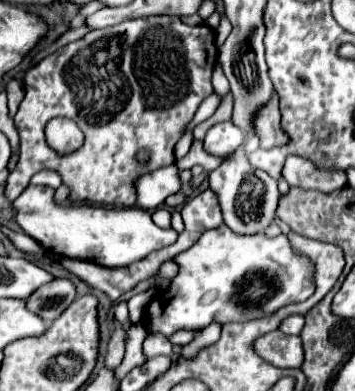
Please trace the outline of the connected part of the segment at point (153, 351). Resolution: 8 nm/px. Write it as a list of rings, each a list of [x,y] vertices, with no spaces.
[[[151,335],[151,337],[147,337],[145,341],[143,341],[143,349],[145,349],[145,355],[147,357],[155,357],[155,355],[167,355],[173,363],[177,363],[179,361],[179,357],[173,353],[173,347],[171,347],[171,343],[169,343],[169,339],[167,337],[163,337],[163,335]]]

